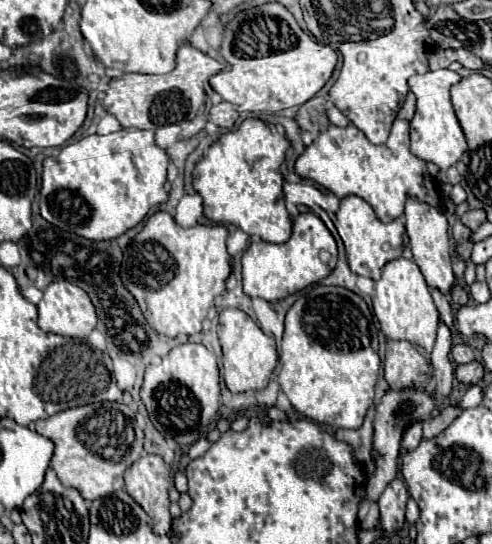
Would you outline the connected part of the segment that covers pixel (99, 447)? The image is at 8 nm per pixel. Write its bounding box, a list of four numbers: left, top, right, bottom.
[34,401,142,501]

